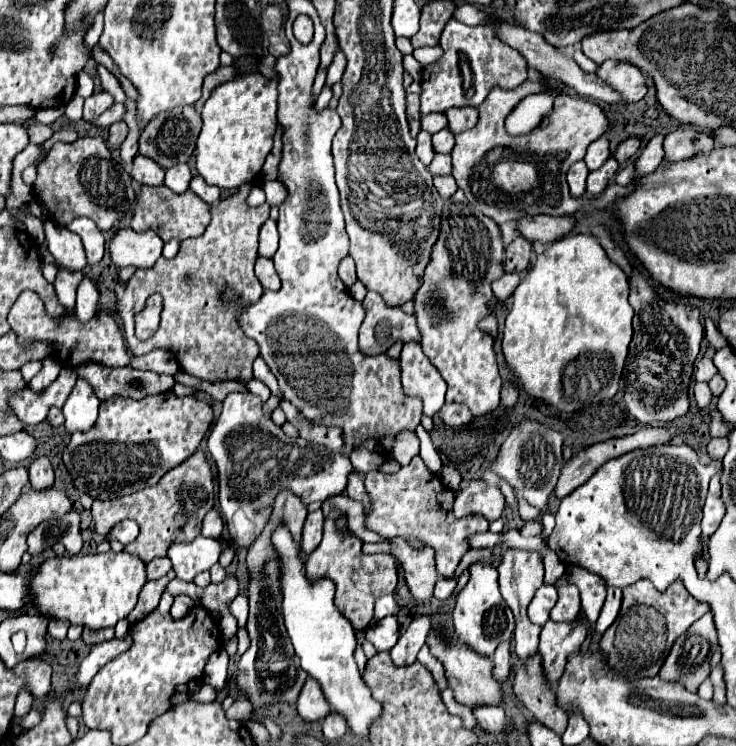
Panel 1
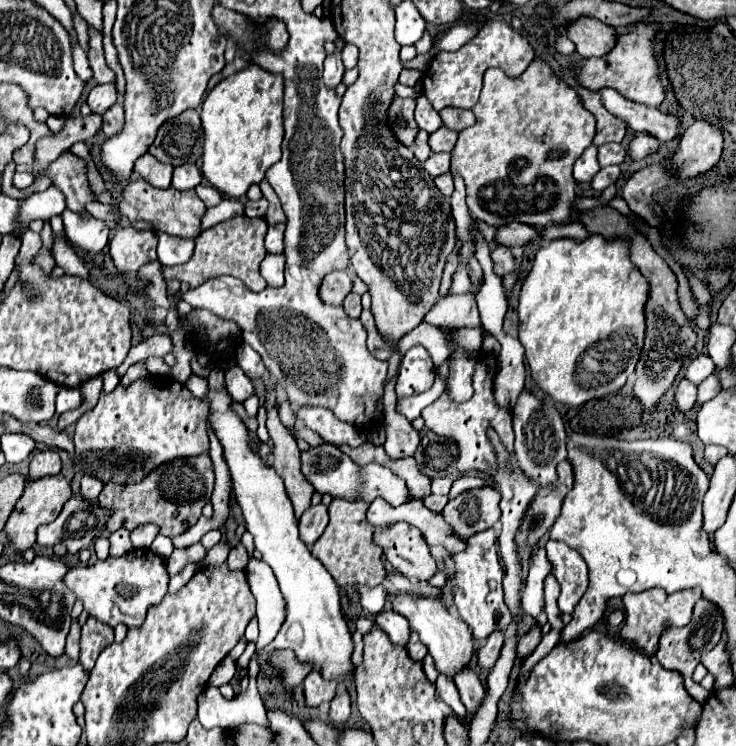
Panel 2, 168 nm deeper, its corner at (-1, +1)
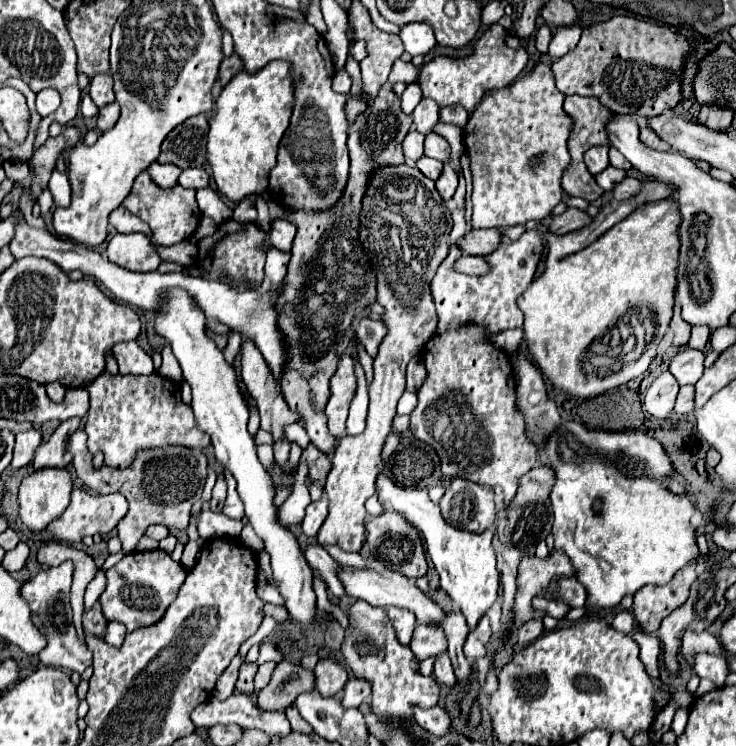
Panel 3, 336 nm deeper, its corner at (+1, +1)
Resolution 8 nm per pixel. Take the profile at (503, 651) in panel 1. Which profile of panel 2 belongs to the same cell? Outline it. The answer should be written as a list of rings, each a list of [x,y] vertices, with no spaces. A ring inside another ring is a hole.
[[[491,632],[491,636],[487,636],[485,644],[479,646],[479,650],[477,650],[477,664],[479,664],[481,668],[485,668],[485,670],[493,668],[495,660],[499,658],[503,640],[505,640],[503,632]]]

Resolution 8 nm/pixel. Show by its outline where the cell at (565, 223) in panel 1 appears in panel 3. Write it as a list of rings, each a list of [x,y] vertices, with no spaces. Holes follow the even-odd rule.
[[[489,228],[489,230],[471,230],[467,232],[461,240],[459,246],[467,254],[475,256],[487,256],[489,252],[497,250],[503,240],[503,232],[499,228]]]

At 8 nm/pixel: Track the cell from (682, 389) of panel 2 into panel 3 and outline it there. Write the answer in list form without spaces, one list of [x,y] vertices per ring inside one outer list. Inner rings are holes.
[[[665,370],[647,390],[645,408],[649,414],[657,418],[669,418],[675,408],[675,400],[679,394],[679,384],[669,370]]]

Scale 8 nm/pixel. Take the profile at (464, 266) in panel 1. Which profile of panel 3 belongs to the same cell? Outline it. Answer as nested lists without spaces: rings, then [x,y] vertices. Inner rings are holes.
[[[439,122],[437,128],[433,128],[433,132],[439,132],[447,138],[449,146],[451,146],[451,158],[447,160],[447,164],[457,172],[457,174],[463,174],[461,170],[461,154],[463,154],[463,130],[461,128],[455,128],[451,124],[443,124]]]

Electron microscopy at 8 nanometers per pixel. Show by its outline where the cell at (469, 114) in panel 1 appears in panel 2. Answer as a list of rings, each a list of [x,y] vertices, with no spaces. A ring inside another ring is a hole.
[[[445,108],[439,112],[441,114],[441,120],[443,120],[443,126],[455,130],[455,132],[461,132],[469,126],[475,124],[475,116],[471,110],[461,110],[461,108]]]

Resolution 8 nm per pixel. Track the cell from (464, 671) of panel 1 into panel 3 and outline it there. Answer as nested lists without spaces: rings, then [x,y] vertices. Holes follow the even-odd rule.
[[[343,568],[343,572],[339,572],[345,588],[347,588],[347,596],[353,598],[361,598],[373,606],[379,608],[389,608],[389,606],[397,606],[397,608],[405,608],[411,610],[417,616],[417,624],[425,624],[425,626],[433,626],[433,628],[441,628],[441,622],[445,620],[445,610],[433,602],[425,592],[421,592],[415,584],[415,580],[409,580],[407,576],[403,576],[401,572],[393,572],[393,570],[357,570],[357,568]]]

